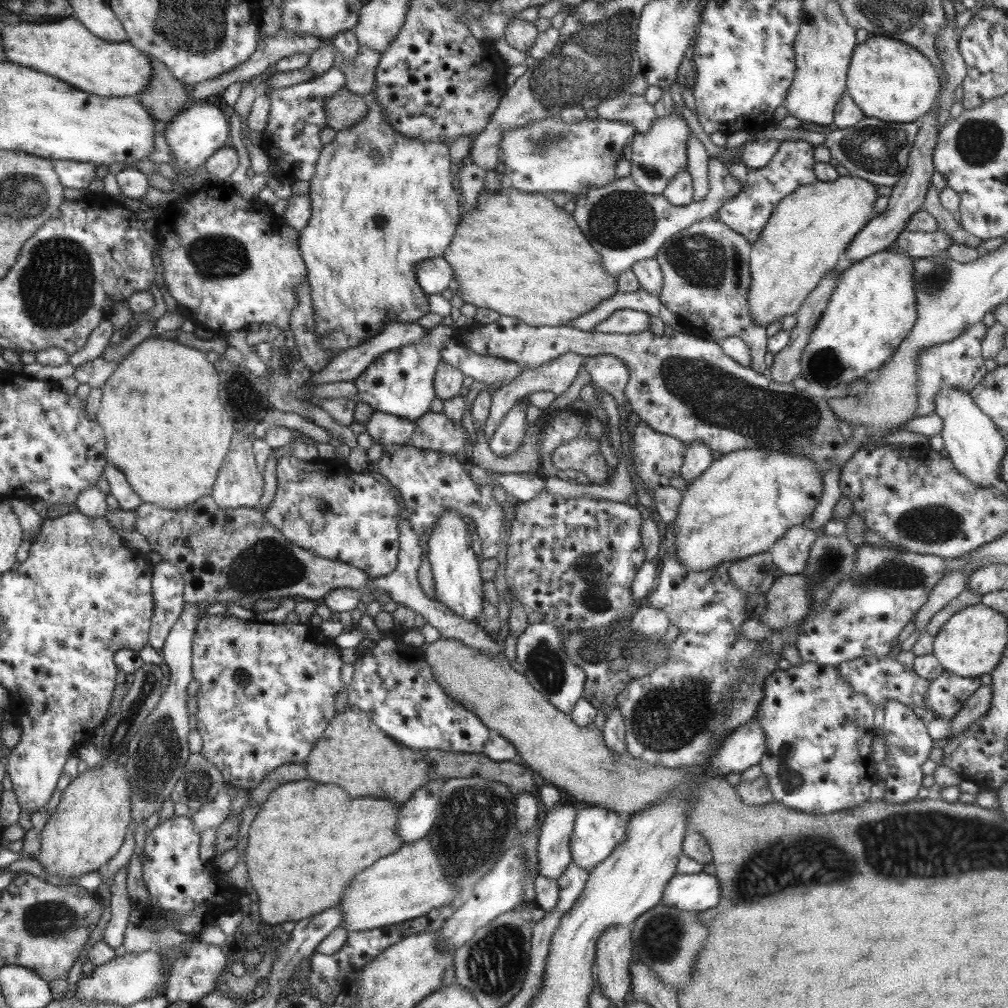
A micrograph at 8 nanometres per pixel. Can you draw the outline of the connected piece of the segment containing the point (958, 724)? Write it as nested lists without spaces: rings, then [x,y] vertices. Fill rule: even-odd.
[[[981,685],[973,691],[973,694],[965,700],[964,706],[948,720],[950,734],[953,736],[961,734],[968,726],[981,718],[990,707],[991,695],[990,685]]]

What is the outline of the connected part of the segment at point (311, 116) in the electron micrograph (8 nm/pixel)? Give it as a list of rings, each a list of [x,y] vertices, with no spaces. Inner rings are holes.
[[[329,68],[316,80],[300,82],[292,86],[284,87],[280,84],[276,90],[269,89],[266,82],[259,85],[259,93],[265,94],[269,100],[266,126],[261,132],[261,148],[265,150],[269,162],[277,170],[280,179],[286,179],[290,183],[296,180],[307,182],[313,178],[316,172],[316,162],[320,158],[320,132],[327,126],[325,106],[329,96],[345,87],[344,74],[337,68]]]

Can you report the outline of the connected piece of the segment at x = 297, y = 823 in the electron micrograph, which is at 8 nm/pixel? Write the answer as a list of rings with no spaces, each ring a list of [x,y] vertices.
[[[311,780],[287,782],[287,784],[283,784],[283,786],[279,786],[277,790],[273,790],[269,793],[267,802],[261,804],[261,808],[258,808],[258,810],[259,812],[255,814],[248,829],[247,845],[244,849],[244,862],[249,882],[251,882],[251,888],[255,890],[255,894],[257,894],[255,905],[258,907],[259,918],[270,925],[284,924],[289,927],[298,920],[311,916],[311,914],[316,915],[323,912],[325,908],[329,908],[329,906],[335,906],[337,902],[340,902],[339,896],[341,896],[345,884],[347,884],[357,872],[361,872],[363,868],[371,866],[377,858],[395,852],[403,844],[403,840],[400,840],[399,835],[393,834],[393,830],[397,830],[397,826],[395,826],[395,822],[397,822],[397,810],[395,810],[389,802],[371,800],[371,798],[349,800],[349,796],[347,796],[339,786],[333,786],[333,784],[325,784],[325,786],[323,786],[323,784],[313,784]]]

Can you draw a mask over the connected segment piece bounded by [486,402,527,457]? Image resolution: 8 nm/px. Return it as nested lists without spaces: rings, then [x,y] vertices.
[[[527,402],[520,405],[513,404],[509,413],[503,417],[499,426],[486,440],[491,452],[497,456],[506,457],[518,447],[524,429],[526,405]]]

